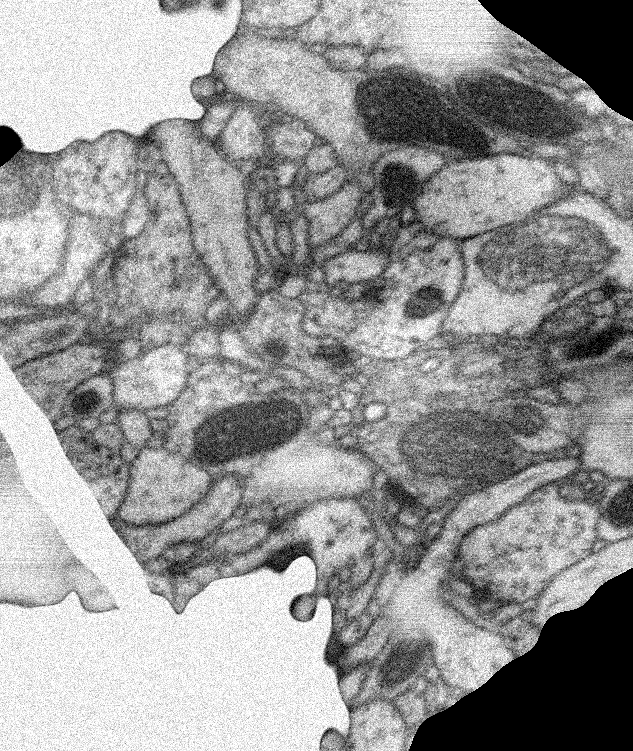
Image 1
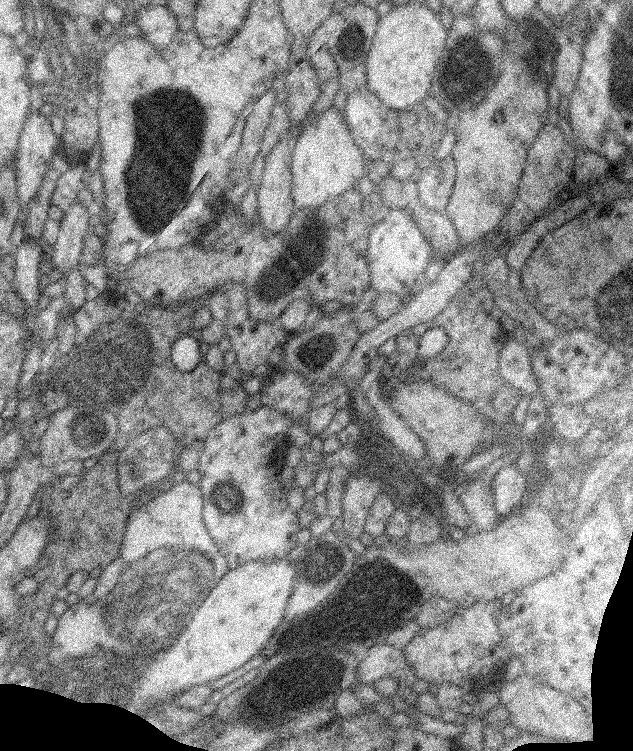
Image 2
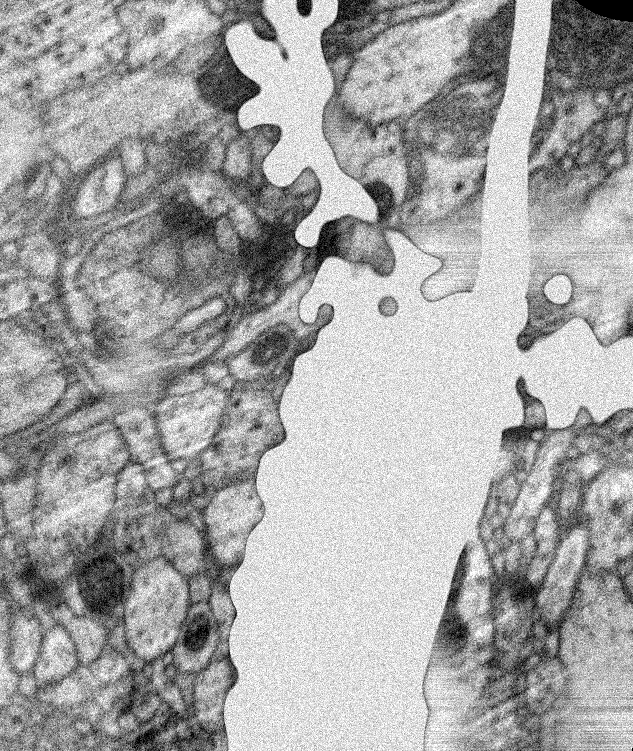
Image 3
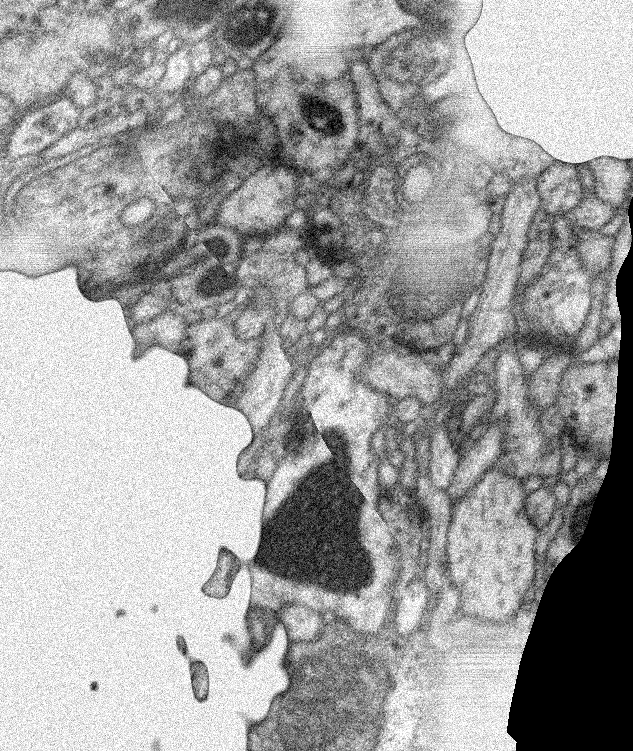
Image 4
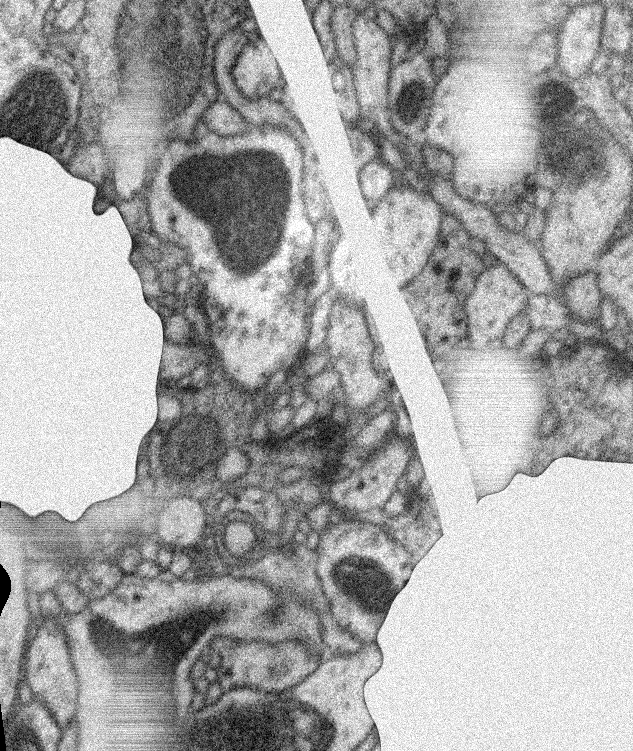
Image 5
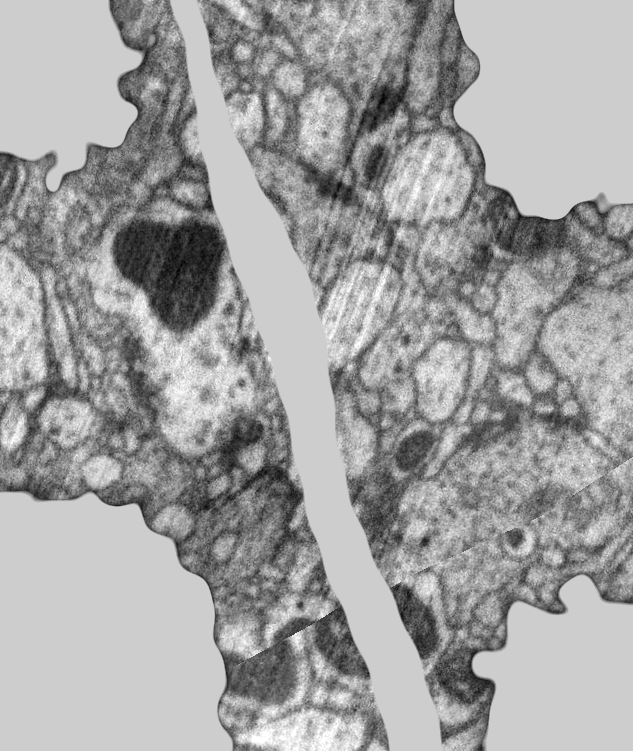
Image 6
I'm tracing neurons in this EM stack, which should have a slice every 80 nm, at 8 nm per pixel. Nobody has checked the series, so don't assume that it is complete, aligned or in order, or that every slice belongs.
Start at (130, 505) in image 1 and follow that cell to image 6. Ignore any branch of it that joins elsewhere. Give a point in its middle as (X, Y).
(355, 310)

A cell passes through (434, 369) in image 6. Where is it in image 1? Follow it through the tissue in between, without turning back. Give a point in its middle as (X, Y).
(154, 376)

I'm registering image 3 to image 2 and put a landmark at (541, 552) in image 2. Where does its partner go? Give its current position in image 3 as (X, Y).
(83, 119)

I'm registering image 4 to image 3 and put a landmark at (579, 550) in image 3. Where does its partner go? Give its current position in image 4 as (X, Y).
(472, 476)

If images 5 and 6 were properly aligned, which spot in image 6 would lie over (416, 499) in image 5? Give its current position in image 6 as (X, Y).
(402, 548)

